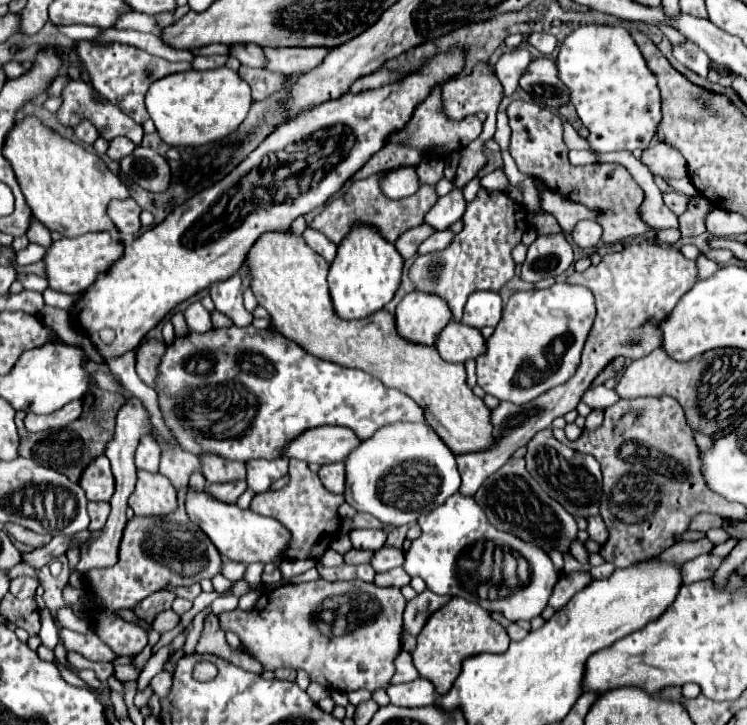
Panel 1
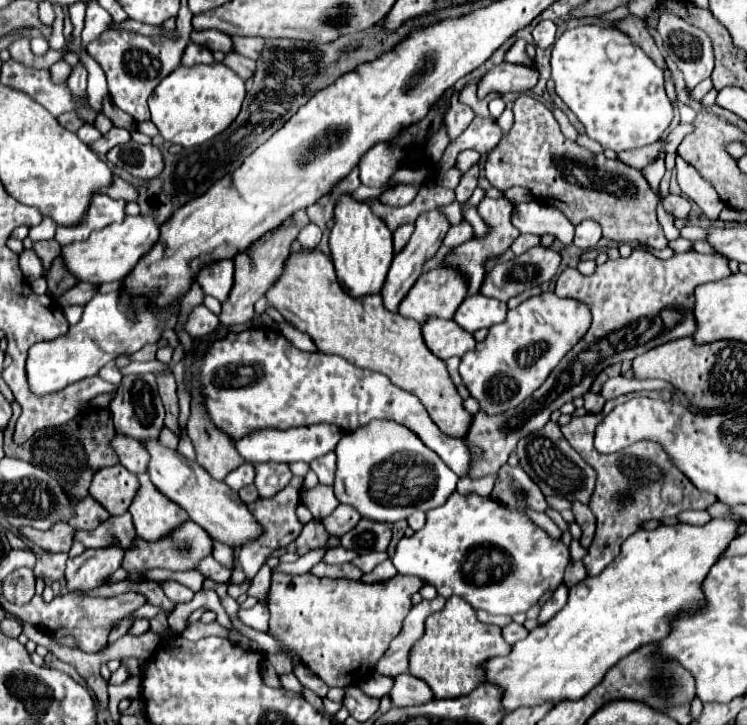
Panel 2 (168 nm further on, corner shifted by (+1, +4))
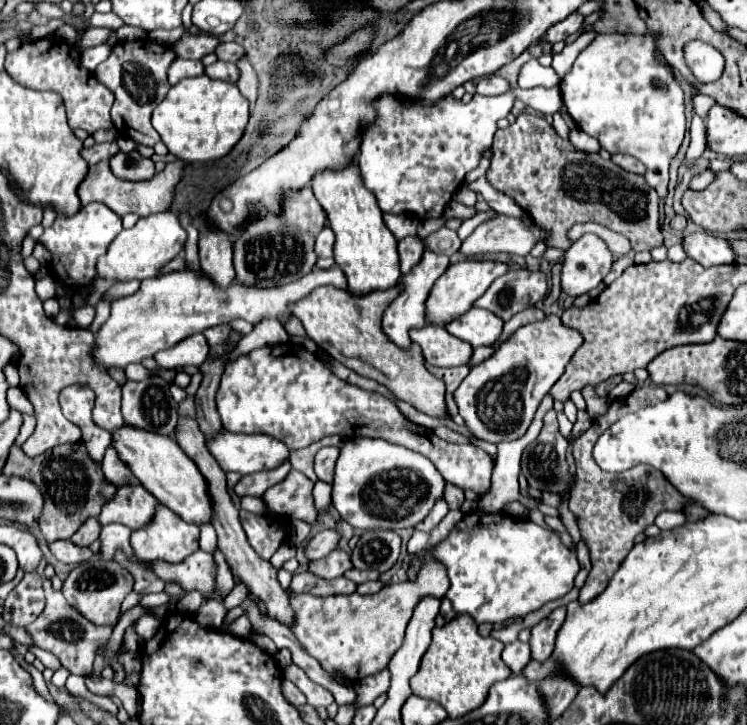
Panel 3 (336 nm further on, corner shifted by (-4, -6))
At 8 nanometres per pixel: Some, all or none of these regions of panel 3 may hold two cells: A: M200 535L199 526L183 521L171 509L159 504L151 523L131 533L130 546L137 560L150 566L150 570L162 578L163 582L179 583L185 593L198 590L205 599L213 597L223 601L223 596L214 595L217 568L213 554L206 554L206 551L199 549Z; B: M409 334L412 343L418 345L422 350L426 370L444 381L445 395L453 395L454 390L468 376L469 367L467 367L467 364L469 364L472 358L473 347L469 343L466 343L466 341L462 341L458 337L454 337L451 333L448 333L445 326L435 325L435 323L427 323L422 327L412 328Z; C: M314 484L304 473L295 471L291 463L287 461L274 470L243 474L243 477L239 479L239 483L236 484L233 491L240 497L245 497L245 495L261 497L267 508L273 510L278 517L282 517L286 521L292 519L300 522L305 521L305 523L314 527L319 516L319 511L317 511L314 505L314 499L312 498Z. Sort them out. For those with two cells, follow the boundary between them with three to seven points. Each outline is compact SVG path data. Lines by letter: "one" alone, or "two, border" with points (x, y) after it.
A: two, border (198, 547), (179, 562), (152, 561), (148, 565)
B: two, border (425, 362), (439, 367), (466, 365)
C: two, border (292, 467), (282, 480), (272, 484), (261, 496)

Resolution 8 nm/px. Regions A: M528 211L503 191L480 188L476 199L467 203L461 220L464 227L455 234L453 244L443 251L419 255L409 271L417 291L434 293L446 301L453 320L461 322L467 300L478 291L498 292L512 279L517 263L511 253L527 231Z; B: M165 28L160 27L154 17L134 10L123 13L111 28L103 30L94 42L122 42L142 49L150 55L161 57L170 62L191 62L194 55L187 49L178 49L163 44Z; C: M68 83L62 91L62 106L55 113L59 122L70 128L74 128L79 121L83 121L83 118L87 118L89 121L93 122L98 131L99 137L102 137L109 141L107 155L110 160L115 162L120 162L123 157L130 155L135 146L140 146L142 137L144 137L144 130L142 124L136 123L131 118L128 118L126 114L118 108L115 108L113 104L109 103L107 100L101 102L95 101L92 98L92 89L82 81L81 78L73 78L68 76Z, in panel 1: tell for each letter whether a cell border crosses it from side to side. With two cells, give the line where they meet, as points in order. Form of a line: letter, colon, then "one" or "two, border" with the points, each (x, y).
A: one
B: two, border (111, 28), (131, 28), (160, 38)
C: two, border (109, 142), (115, 136), (123, 135), (134, 146)

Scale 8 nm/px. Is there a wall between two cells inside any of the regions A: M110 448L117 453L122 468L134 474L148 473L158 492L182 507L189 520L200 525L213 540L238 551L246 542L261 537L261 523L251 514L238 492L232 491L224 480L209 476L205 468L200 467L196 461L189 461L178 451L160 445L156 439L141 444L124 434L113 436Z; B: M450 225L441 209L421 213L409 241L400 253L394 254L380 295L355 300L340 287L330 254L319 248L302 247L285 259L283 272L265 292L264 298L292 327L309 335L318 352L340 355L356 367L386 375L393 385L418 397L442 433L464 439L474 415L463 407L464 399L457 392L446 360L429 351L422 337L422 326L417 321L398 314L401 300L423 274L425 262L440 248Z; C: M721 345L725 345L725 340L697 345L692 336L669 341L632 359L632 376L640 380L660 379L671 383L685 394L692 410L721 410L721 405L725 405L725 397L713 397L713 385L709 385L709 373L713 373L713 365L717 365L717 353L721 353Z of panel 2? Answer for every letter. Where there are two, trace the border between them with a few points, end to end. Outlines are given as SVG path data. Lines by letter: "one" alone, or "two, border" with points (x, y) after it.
A: two, border (142, 443), (149, 453), (146, 472)
B: two, border (380, 295), (381, 303), (389, 311), (397, 312)
C: one

